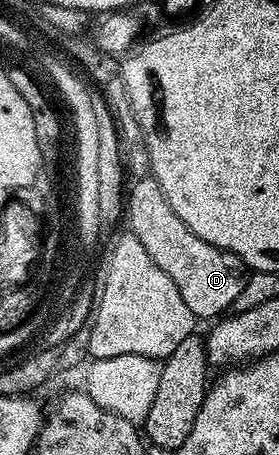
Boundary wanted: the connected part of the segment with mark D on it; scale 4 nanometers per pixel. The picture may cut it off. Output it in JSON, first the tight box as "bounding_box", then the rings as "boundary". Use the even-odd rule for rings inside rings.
{"bounding_box":[125,177,249,319],"boundary":[[[140,177],[134,184],[125,197],[125,221],[131,224],[128,225],[130,232],[141,239],[145,251],[149,251],[149,259],[177,283],[185,307],[193,311],[196,319],[222,318],[234,306],[237,295],[241,295],[241,287],[245,287],[249,276],[247,265],[237,255],[213,247],[205,243],[205,239],[193,235],[193,231],[177,219],[154,177]]]}

